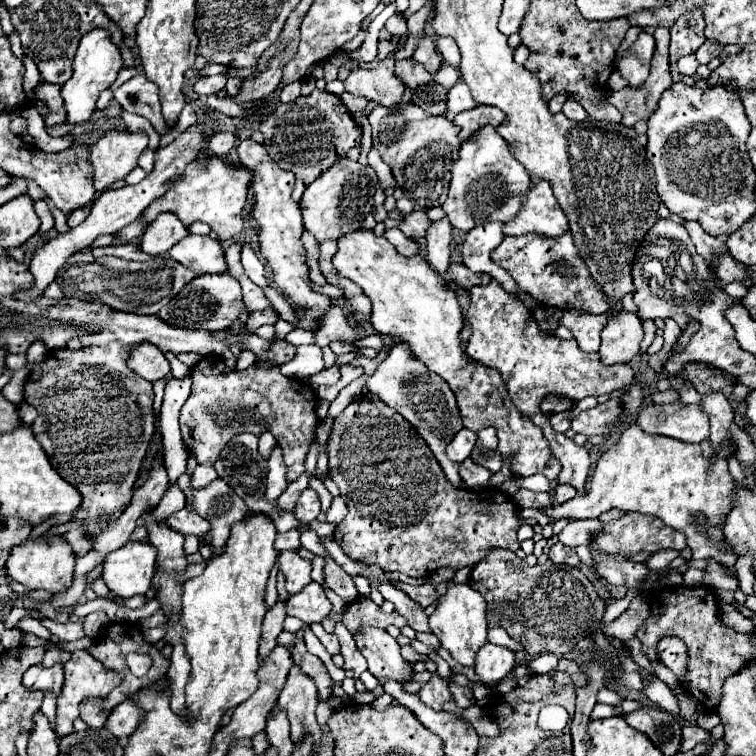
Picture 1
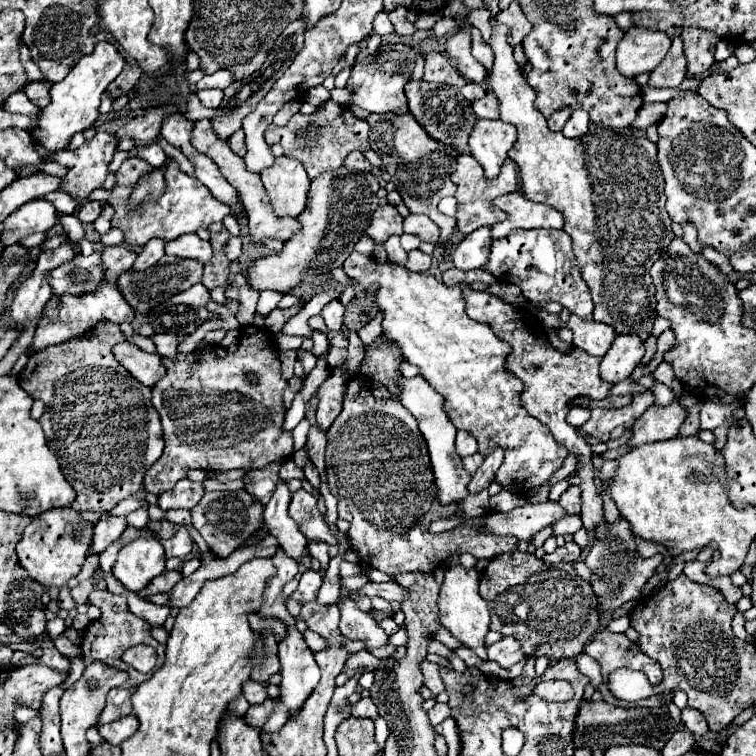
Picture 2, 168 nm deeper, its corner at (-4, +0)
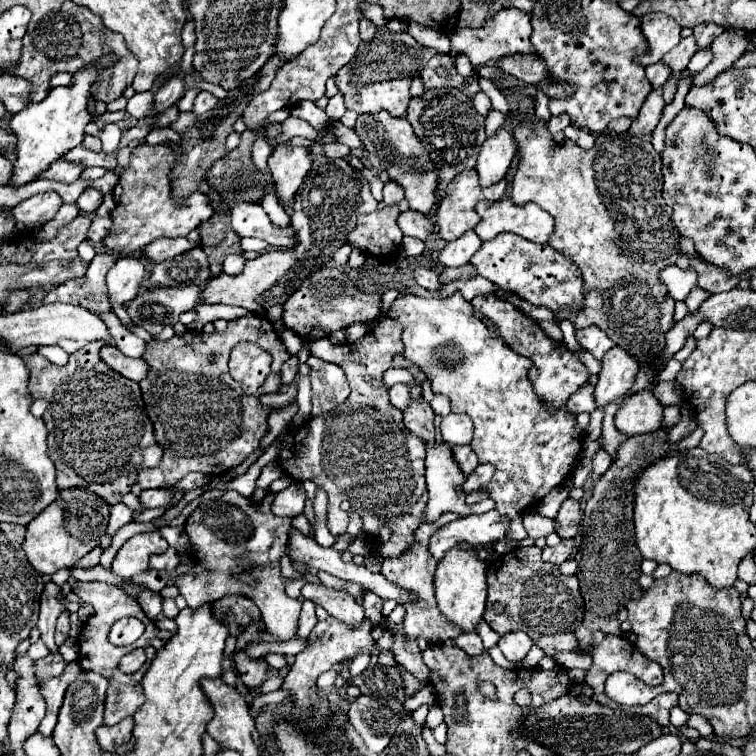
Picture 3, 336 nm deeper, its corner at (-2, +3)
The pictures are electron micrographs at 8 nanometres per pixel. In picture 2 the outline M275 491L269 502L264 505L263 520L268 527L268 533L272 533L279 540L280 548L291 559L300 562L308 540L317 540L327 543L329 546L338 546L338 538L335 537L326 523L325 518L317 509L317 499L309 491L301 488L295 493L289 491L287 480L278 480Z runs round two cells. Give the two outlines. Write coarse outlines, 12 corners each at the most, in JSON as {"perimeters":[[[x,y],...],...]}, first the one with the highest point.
{"perimeters":[[[280,479],[264,505],[264,525],[300,562],[308,540],[288,513],[292,493]],[[301,488],[288,513],[307,540],[338,546],[317,509],[316,497]]]}

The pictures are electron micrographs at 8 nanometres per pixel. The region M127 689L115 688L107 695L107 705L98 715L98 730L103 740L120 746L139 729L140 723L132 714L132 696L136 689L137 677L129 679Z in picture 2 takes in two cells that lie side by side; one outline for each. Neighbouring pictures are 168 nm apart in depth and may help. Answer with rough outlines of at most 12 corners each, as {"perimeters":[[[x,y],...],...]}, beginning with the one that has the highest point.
{"perimeters":[[[137,677],[115,688],[98,715],[98,726],[132,714]],[[134,714],[98,726],[103,740],[120,746],[139,729]]]}

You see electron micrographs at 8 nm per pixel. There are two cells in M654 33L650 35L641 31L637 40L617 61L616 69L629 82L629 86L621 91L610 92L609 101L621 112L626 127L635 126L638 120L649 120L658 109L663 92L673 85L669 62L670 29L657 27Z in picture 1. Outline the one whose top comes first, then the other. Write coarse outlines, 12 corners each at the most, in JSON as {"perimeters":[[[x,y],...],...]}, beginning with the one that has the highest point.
{"perimeters":[[[657,27],[647,79],[609,95],[626,127],[649,120],[673,85],[670,29]],[[643,30],[617,61],[616,69],[640,87],[647,79],[655,47]]]}

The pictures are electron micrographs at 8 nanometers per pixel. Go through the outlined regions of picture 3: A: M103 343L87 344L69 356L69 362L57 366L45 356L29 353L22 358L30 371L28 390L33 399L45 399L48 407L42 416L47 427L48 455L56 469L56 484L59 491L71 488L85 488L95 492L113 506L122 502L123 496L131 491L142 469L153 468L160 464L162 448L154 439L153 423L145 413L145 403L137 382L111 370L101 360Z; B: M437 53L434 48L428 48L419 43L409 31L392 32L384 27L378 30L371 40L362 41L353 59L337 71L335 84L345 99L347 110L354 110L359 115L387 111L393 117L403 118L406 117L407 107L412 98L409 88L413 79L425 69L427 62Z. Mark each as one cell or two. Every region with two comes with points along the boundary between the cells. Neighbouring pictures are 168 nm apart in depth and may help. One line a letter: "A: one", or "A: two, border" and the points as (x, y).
A: one
B: one

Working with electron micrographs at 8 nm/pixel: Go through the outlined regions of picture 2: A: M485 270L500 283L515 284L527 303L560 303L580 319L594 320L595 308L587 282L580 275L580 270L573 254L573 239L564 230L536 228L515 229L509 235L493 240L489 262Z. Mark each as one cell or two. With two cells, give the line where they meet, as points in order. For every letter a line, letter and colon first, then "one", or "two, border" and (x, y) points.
A: one

